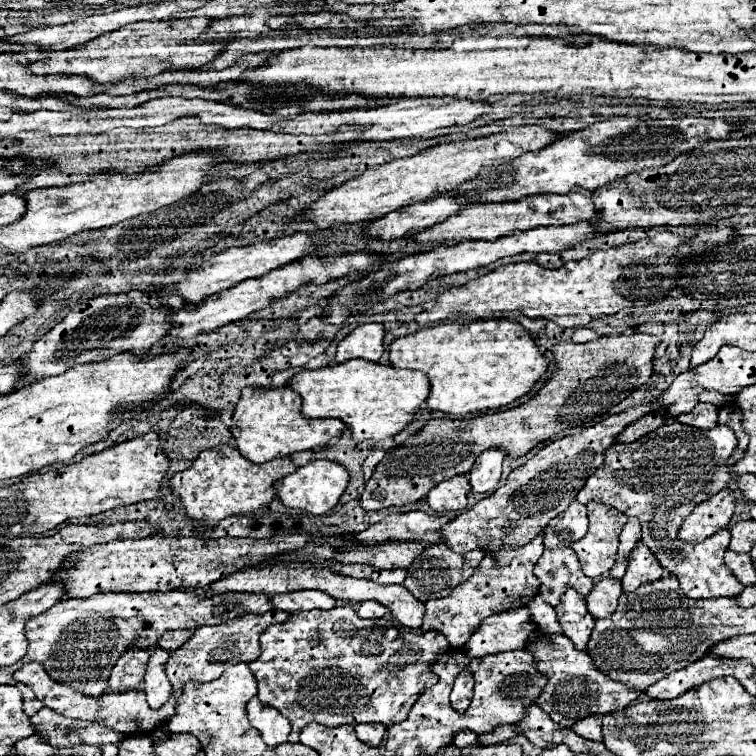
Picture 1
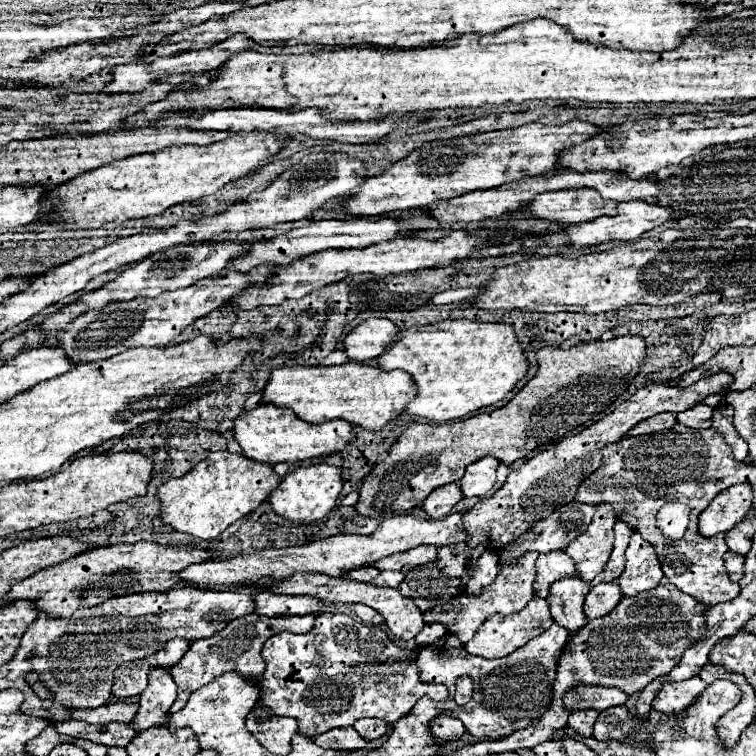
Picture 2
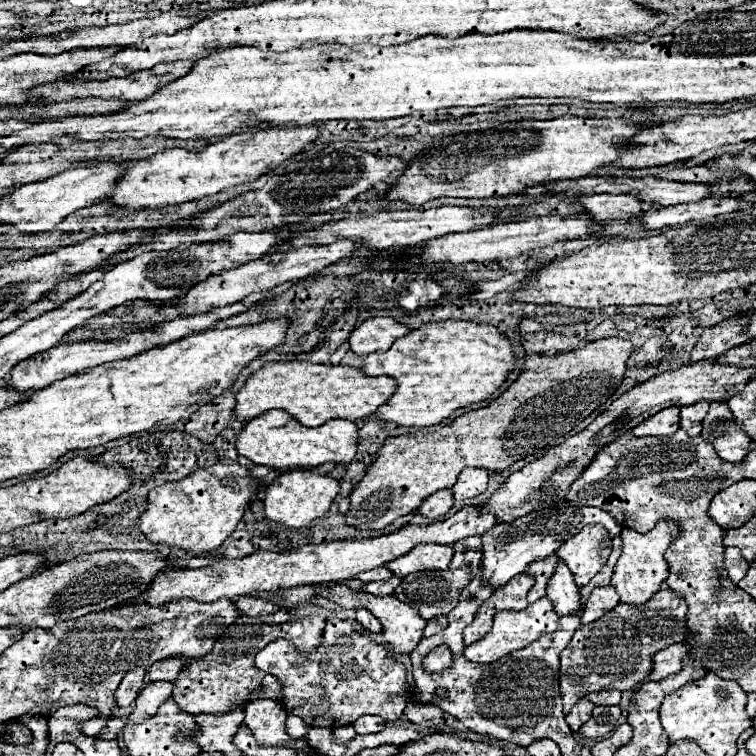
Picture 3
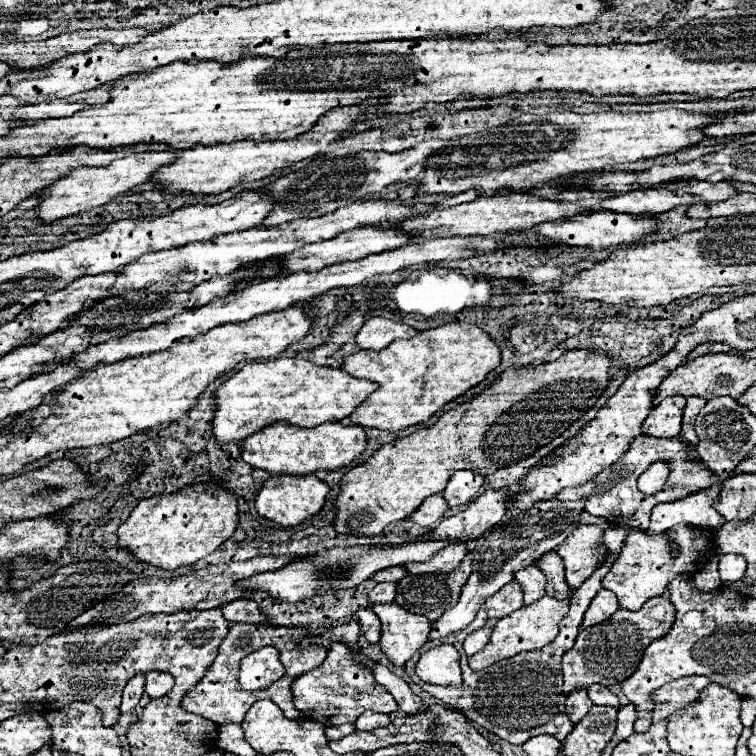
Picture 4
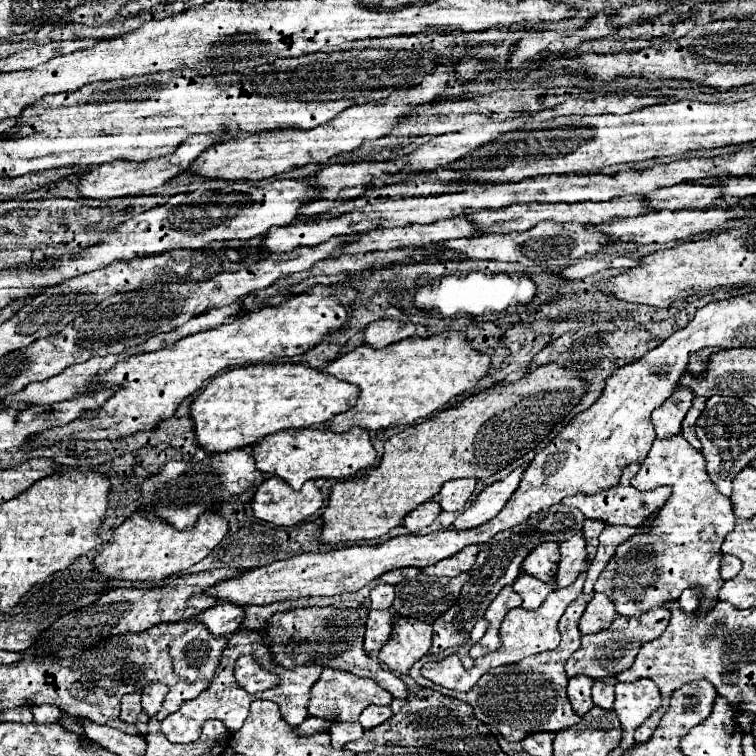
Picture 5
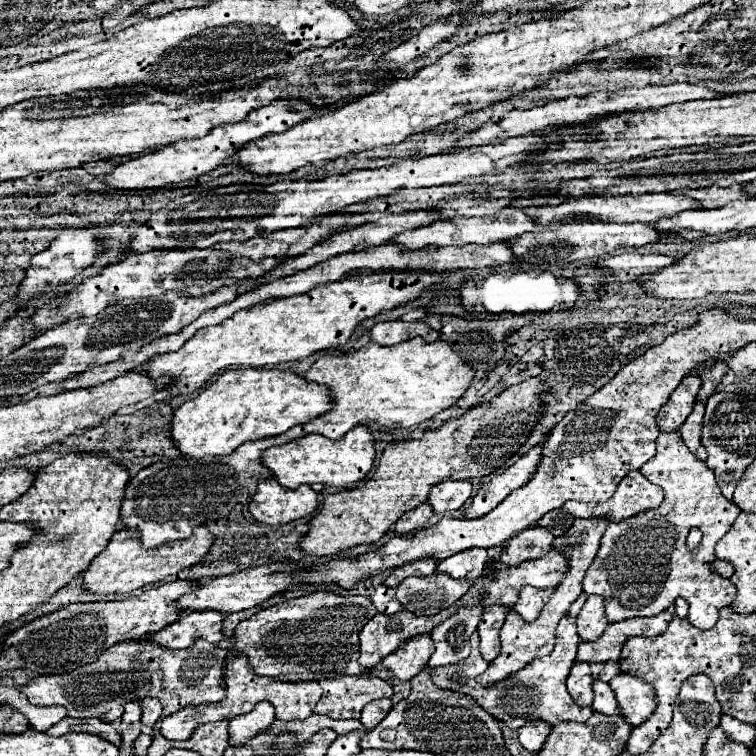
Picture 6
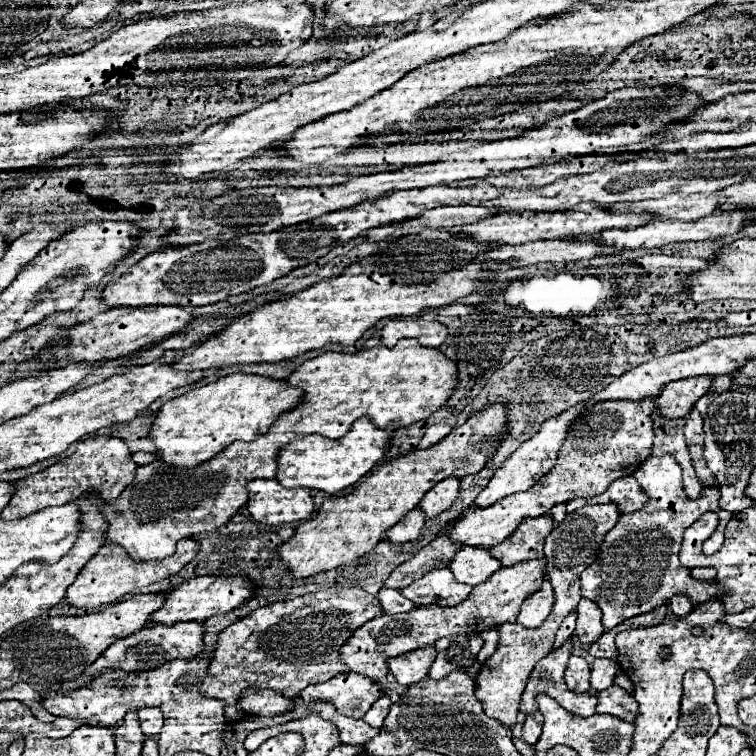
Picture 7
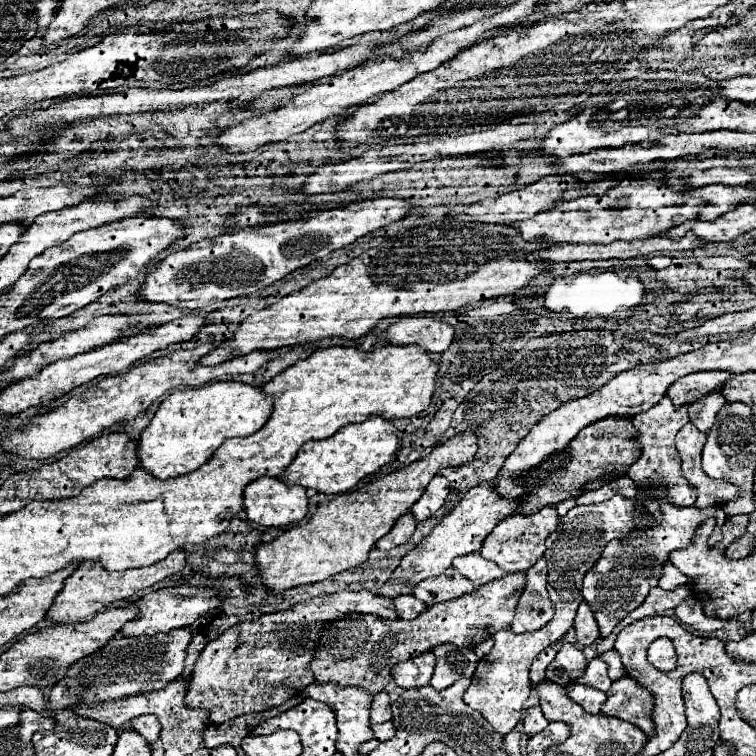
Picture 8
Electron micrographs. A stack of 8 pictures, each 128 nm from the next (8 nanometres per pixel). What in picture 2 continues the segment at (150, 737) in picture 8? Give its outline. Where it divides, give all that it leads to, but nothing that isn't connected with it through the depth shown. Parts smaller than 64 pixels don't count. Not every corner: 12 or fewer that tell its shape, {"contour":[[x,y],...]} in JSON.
{"contour":[[168,640],[156,654],[158,666],[172,668],[188,650],[188,640]]}

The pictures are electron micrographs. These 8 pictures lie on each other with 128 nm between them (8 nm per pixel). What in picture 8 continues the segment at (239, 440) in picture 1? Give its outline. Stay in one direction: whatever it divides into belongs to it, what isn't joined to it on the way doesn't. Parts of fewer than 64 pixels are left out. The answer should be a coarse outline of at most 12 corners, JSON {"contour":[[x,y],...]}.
{"contour":[[372,416],[310,440],[284,484],[344,494],[390,464],[400,438]]}

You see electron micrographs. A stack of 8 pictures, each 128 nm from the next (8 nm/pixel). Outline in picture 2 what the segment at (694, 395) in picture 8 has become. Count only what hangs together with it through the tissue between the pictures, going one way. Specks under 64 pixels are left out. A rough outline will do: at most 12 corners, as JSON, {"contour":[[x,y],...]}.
{"contour":[[656,414],[636,424],[626,436],[642,436],[668,430],[674,414]]}

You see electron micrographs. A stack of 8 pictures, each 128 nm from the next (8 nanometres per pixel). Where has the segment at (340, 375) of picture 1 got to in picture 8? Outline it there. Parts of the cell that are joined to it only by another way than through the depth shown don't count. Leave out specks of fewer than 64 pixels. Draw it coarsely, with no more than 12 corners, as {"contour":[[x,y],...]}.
{"contour":[[234,380],[174,390],[138,442],[160,480],[268,422],[274,398]]}

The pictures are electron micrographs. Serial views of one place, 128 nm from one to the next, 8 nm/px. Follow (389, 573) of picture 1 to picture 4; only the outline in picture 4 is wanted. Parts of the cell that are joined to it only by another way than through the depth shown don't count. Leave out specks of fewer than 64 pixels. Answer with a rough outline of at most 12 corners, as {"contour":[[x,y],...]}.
{"contour":[[394,582],[376,584],[368,592],[374,604],[392,602]]}

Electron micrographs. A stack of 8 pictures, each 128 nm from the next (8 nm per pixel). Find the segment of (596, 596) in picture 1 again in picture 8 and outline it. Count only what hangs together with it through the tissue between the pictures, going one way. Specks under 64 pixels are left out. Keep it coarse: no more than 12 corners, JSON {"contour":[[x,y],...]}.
{"contour":[[584,602],[574,630],[578,644],[590,646],[600,638],[594,612]]}

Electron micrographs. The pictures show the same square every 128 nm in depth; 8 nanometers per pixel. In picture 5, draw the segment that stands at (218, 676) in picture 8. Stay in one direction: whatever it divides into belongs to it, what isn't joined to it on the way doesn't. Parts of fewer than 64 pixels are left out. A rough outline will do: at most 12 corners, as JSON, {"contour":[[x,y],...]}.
{"contour":[[360,602],[278,612],[268,622],[284,668],[318,664],[406,684],[364,652]]}

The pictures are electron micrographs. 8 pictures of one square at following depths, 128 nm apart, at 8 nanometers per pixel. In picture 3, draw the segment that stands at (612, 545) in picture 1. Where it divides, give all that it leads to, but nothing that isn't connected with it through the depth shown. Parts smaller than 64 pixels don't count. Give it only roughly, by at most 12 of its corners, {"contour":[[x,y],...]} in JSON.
{"contour":[[602,524],[584,526],[556,556],[578,586],[588,584],[610,556]]}

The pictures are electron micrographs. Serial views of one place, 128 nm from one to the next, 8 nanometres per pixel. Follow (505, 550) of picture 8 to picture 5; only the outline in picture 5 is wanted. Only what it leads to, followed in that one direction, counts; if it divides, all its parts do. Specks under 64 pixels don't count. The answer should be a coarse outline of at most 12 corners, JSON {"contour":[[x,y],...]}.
{"contour":[[544,542],[528,554],[522,570],[554,584],[558,544]]}

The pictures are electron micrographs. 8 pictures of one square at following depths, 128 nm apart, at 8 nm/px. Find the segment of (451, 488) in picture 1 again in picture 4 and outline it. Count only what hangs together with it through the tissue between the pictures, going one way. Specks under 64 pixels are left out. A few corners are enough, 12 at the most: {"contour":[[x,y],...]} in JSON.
{"contour":[[434,494],[410,516],[420,526],[432,526],[448,510],[444,496]]}

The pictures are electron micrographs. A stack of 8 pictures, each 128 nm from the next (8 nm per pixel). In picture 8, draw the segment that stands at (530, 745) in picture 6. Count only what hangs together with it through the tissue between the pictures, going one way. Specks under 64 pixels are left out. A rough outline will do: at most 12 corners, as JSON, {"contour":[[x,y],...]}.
{"contour":[[532,706],[522,720],[526,736],[542,732],[548,720],[538,706]]}

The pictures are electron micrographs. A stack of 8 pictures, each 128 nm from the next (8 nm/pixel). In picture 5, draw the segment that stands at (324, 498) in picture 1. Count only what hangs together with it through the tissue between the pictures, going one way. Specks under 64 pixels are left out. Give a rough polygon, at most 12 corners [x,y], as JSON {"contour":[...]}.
{"contour":[[278,476],[256,488],[254,516],[294,526],[322,502],[314,480],[292,490]]}

